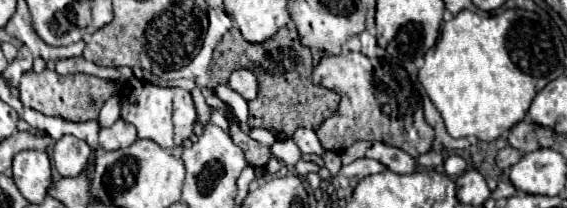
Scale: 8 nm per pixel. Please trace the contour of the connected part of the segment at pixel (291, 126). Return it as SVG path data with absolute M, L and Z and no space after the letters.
M293 23L279 29L277 35L267 39L265 43L245 41L239 29L227 31L213 53L211 77L207 87L215 89L217 85L227 83L231 71L237 69L253 71L259 81L259 93L253 101L249 101L249 127L263 127L271 131L275 139L291 139L295 129L299 127L317 131L321 123L337 111L341 97L329 89L313 85L311 51L301 45Z

